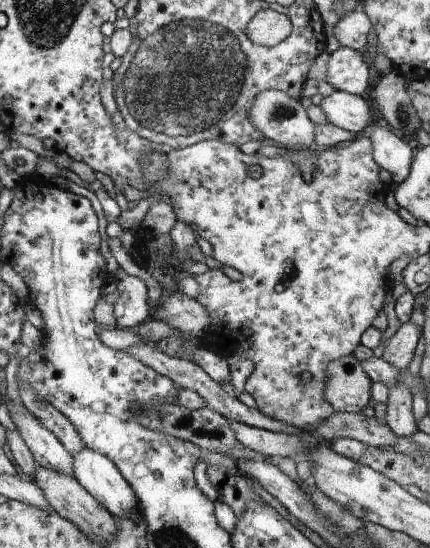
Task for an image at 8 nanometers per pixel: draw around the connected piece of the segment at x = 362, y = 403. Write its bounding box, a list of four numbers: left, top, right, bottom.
[324,354,371,413]

